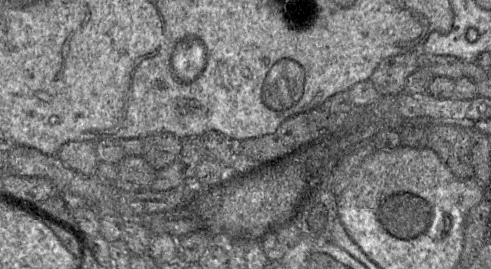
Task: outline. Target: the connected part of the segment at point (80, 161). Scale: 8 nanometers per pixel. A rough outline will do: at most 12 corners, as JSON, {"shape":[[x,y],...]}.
{"shape":[[92,141],[68,142],[56,155],[65,166],[93,175]]}

